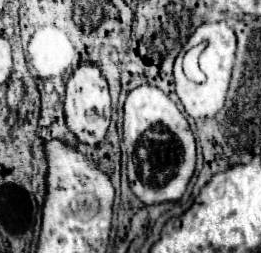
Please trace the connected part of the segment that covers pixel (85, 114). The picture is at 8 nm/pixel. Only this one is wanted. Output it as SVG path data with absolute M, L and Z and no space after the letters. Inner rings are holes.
M90 61L78 63L74 75L66 83L66 99L64 99L64 113L66 113L66 125L72 129L72 133L88 143L88 145L98 145L104 141L108 125L110 125L110 113L112 113L112 103L110 103L110 91L108 91L108 81L102 75L100 67Z

